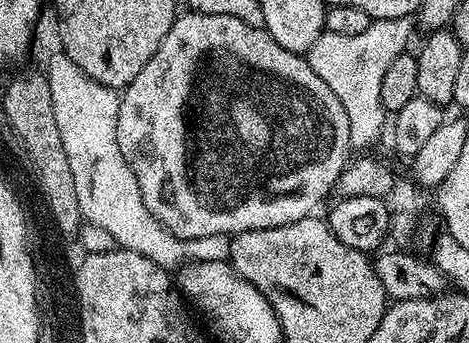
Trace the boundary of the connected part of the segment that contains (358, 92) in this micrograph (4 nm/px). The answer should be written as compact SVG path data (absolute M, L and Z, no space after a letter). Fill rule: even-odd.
M412 18L374 19L367 30L355 37L342 37L340 33L322 31L320 37L311 45L307 58L311 69L319 73L320 79L327 84L327 89L339 97L339 105L343 105L343 113L347 113L349 122L349 146L369 147L387 127L387 112L381 100L383 77L395 57L406 54L409 38L415 31Z

